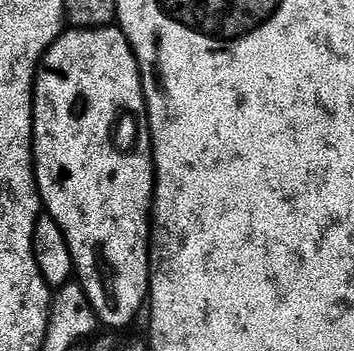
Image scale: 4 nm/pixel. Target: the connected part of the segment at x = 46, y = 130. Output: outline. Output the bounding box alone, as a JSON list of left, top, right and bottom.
[31,27,155,328]

